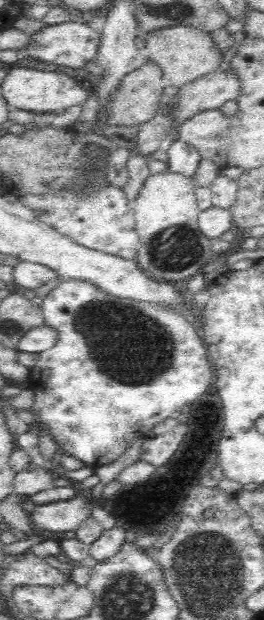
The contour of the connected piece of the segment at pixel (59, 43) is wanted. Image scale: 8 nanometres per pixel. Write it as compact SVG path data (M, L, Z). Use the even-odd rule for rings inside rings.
M76 18L60 24L44 26L29 39L28 46L24 46L28 58L46 62L46 64L66 66L66 68L86 68L86 63L94 60L97 56L101 34L94 31L86 19Z

